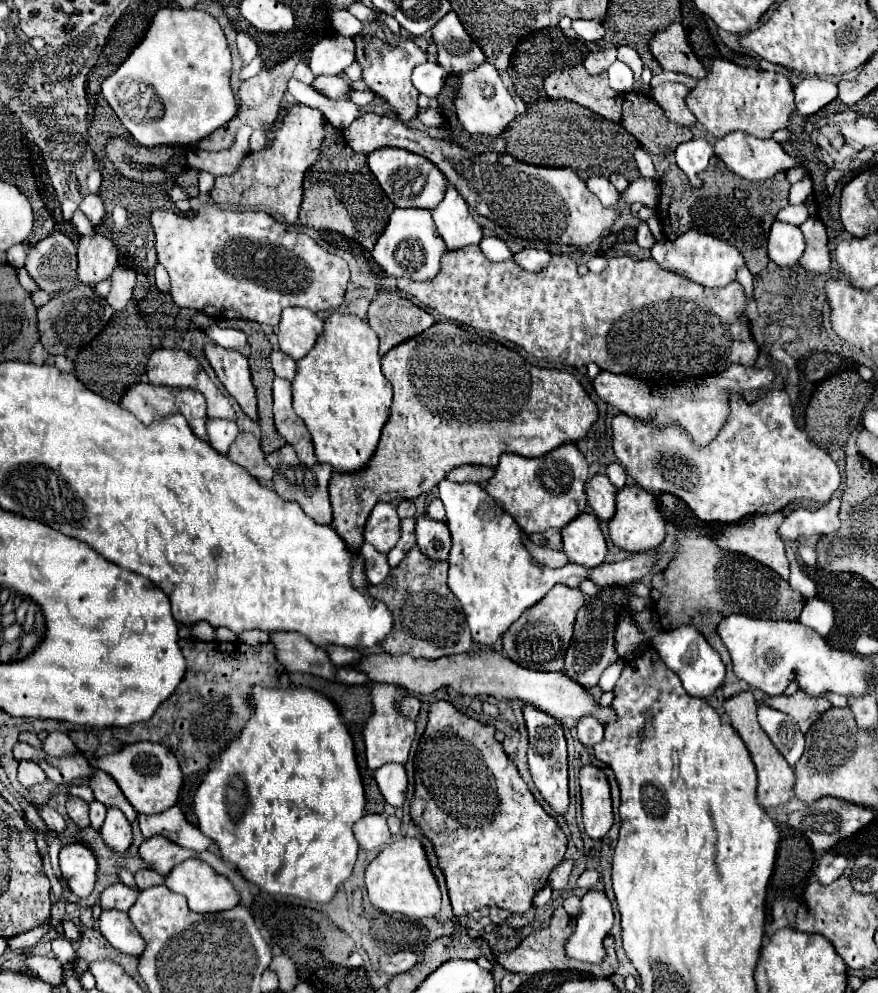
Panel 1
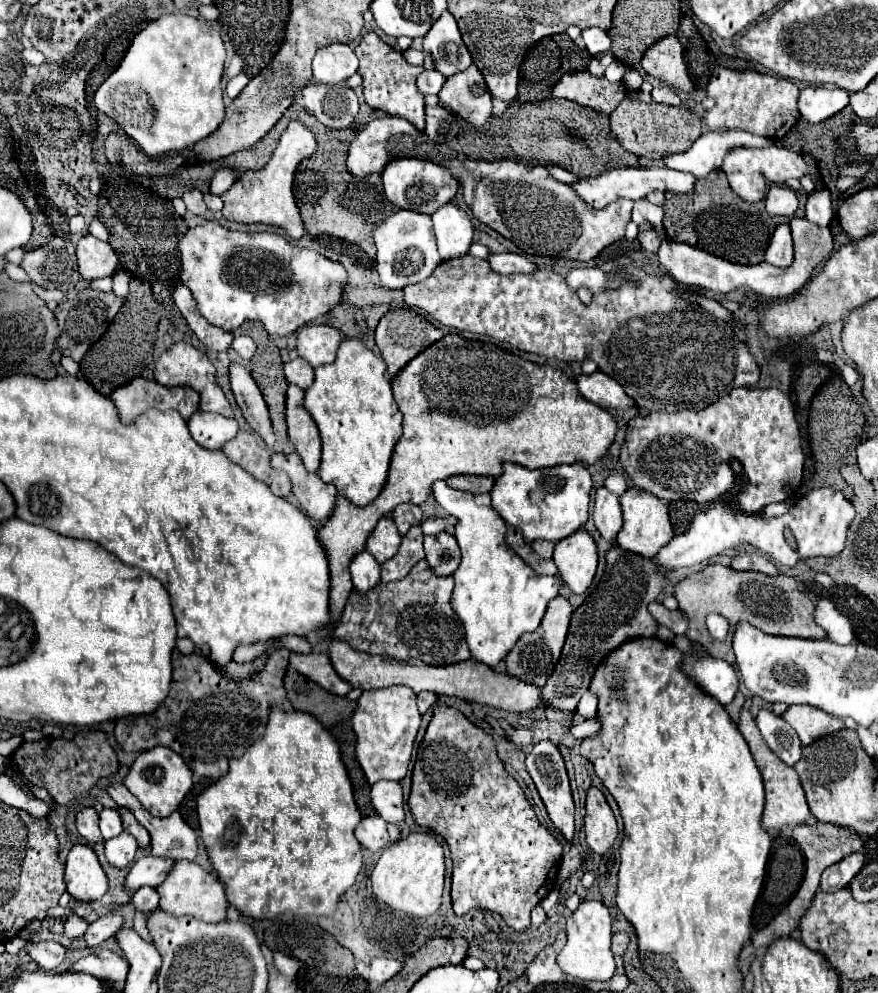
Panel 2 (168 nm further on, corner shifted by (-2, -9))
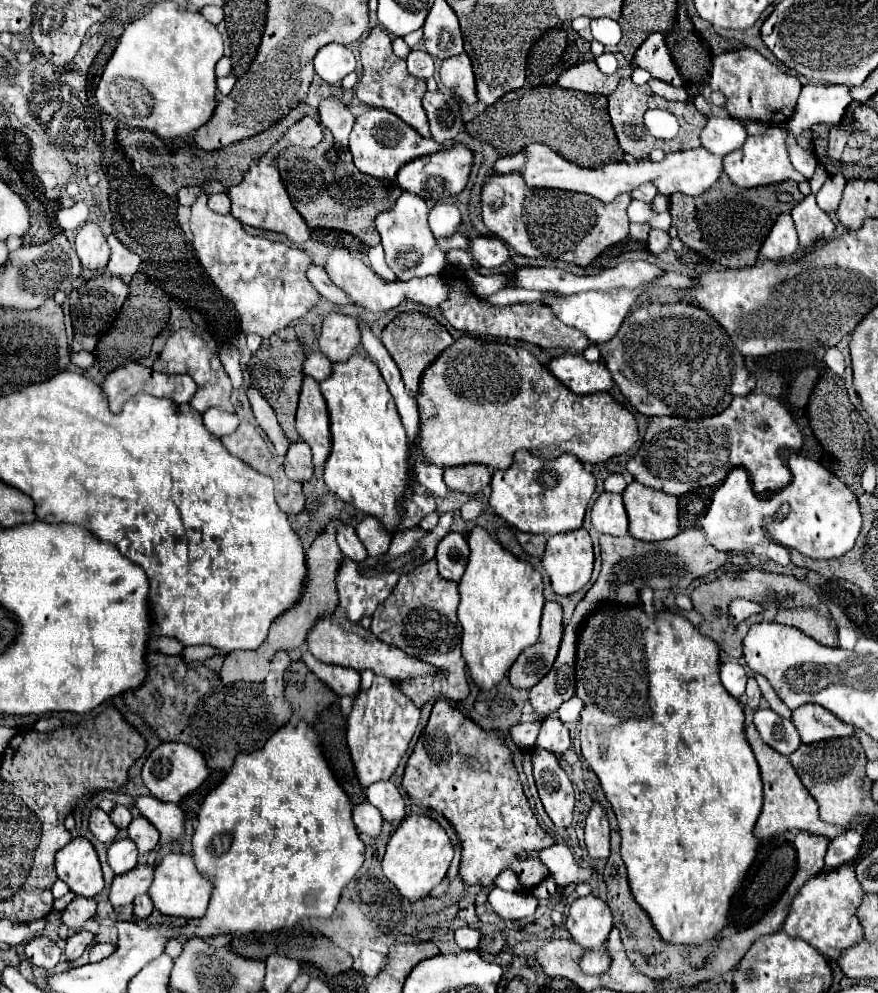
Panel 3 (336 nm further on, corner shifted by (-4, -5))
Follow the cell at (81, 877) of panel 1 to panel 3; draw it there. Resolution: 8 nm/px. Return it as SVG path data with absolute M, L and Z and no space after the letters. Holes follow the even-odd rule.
M74 837L56 853L56 871L78 897L96 897L104 889L98 855L84 837Z

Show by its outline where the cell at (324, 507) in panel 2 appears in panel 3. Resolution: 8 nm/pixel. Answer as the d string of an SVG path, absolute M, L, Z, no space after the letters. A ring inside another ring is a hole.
M296 441L290 445L284 457L284 471L292 481L298 481L298 483L308 483L314 477L310 447L304 441Z

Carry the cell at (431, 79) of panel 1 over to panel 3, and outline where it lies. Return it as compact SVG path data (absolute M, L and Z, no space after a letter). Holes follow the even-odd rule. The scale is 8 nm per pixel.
M412 51L412 53L408 55L406 63L408 63L408 71L410 71L414 77L430 79L430 77L434 77L434 73L436 73L434 59L432 59L426 51Z

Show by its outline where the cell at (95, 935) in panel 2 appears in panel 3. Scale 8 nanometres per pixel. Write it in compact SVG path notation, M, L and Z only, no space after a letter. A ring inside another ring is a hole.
M76 931L74 935L70 935L68 937L68 945L66 945L66 957L68 957L68 961L70 963L76 961L84 953L86 947L92 947L94 937L96 935L90 933L90 931Z

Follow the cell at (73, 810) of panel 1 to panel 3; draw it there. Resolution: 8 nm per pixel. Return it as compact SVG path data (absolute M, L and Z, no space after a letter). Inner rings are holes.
M100 807L92 809L88 821L90 821L90 831L92 831L92 835L94 835L98 841L108 843L110 839L112 839L112 841L116 839L118 829L110 823L110 817L108 817Z

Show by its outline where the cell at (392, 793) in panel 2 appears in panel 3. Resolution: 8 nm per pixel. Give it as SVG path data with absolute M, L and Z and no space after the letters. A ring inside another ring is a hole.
M378 781L366 789L368 801L382 811L386 821L402 821L406 815L406 805L392 781Z

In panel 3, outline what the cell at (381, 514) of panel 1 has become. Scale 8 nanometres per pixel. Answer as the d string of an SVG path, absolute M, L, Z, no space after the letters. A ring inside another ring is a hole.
M366 517L362 523L358 523L356 535L364 543L370 557L384 555L392 541L392 533L376 517Z

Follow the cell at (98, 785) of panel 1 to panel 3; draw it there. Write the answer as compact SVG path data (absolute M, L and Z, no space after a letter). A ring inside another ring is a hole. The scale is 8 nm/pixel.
M134 817L132 819L132 823L128 825L128 837L138 845L140 855L150 853L160 839L160 835L156 833L156 827L144 817Z

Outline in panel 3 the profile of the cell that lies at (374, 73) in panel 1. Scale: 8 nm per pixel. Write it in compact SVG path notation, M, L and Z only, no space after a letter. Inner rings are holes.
M378 25L370 31L370 35L360 43L360 61L362 61L362 77L356 87L356 97L372 107L382 107L396 113L402 121L414 127L422 137L430 137L428 119L422 107L422 97L426 93L426 81L416 79L408 73L406 61L398 59L392 51L392 41L388 33Z

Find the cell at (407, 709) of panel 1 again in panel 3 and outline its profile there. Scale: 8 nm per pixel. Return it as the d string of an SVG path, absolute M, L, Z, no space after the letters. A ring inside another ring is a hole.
M426 561L416 567L412 573L406 573L398 579L396 587L384 603L372 615L370 631L384 643L402 649L408 655L416 655L422 661L438 667L438 672L422 679L412 679L400 683L398 687L408 693L408 697L418 705L426 705L433 698L447 698L460 701L468 697L466 681L466 661L460 651L462 643L462 625L456 617L458 607L458 585L440 577L436 561Z

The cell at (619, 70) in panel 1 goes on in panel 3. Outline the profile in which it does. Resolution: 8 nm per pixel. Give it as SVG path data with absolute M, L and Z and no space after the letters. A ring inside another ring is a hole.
M602 53L600 57L596 57L596 65L598 65L606 75L616 73L616 69L618 69L618 61L616 61L614 53Z

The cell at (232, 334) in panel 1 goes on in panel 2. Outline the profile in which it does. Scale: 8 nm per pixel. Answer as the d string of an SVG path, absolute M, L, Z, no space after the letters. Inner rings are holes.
M242 335L242 337L236 337L236 339L234 339L232 349L234 349L242 359L252 359L252 355L254 355L254 351L256 351L256 345L254 345L252 337Z

